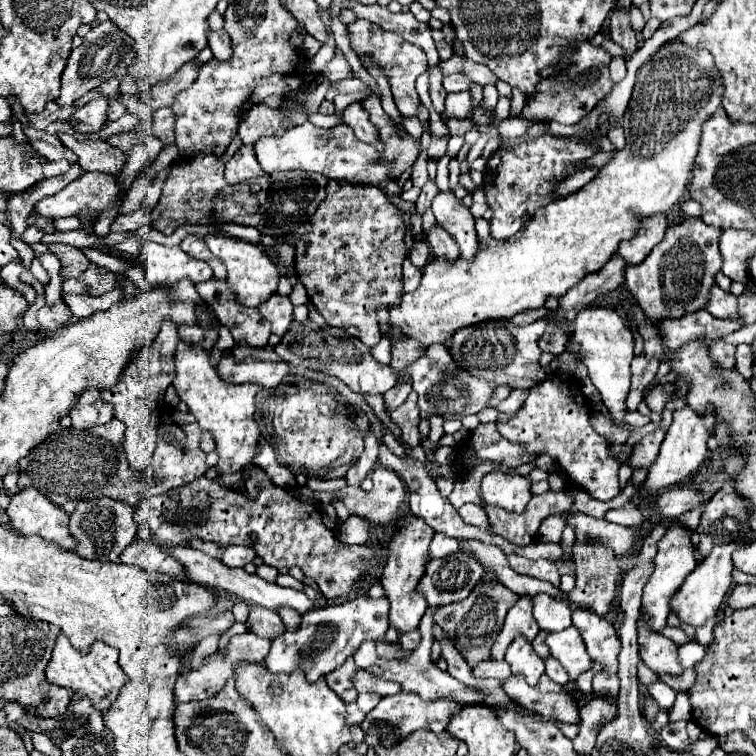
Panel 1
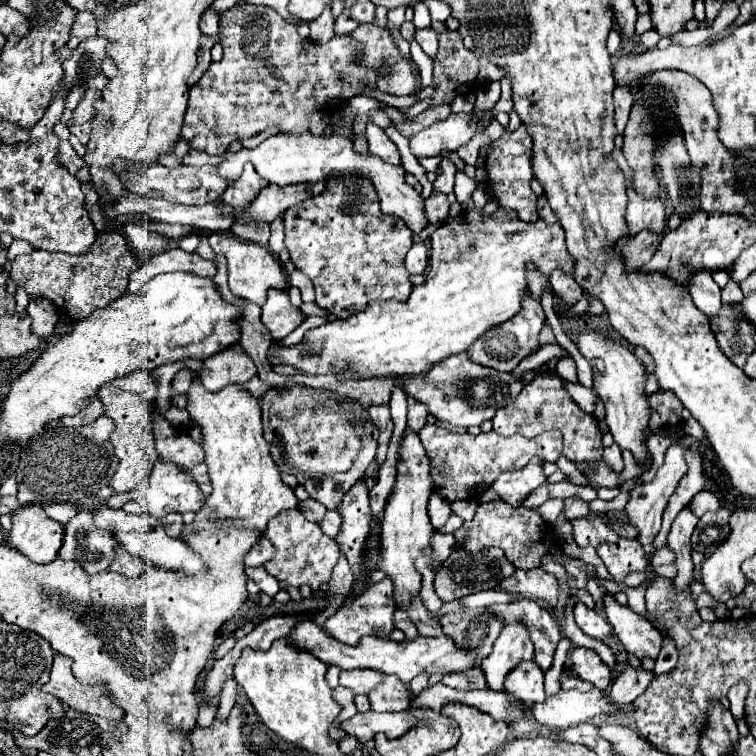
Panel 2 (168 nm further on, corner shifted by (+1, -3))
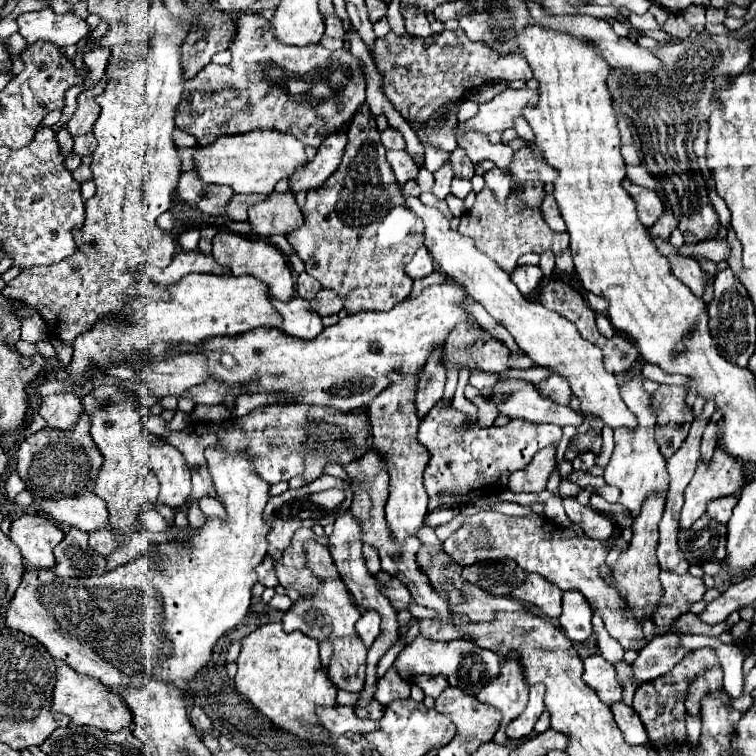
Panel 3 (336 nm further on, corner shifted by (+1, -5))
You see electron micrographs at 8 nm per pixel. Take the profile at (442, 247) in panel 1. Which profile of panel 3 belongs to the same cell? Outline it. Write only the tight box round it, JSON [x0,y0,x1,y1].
[433,161,453,199]

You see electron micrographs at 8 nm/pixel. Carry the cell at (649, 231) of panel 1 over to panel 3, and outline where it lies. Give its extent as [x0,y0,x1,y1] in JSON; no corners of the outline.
[623,177,663,229]

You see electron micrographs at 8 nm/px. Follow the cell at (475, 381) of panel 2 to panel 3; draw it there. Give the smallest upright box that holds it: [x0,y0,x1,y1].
[489,381,584,427]

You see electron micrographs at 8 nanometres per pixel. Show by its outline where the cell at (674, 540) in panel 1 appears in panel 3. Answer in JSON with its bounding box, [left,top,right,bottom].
[681,447,745,529]

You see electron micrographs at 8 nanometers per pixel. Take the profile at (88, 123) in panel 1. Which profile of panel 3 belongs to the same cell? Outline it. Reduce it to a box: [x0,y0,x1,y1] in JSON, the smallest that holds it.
[69,79,107,135]

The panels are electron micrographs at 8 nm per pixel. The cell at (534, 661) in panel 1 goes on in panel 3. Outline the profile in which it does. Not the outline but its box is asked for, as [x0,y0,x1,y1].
[507,685,545,741]

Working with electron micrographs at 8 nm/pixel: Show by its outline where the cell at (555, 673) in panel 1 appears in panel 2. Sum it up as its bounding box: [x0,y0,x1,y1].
[489,599,563,673]

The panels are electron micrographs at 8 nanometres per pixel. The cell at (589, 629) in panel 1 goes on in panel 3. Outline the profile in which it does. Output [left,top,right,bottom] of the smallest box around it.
[559,591,593,643]

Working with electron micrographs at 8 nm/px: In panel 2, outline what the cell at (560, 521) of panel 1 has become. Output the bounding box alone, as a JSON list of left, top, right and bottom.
[563,499,589,521]

